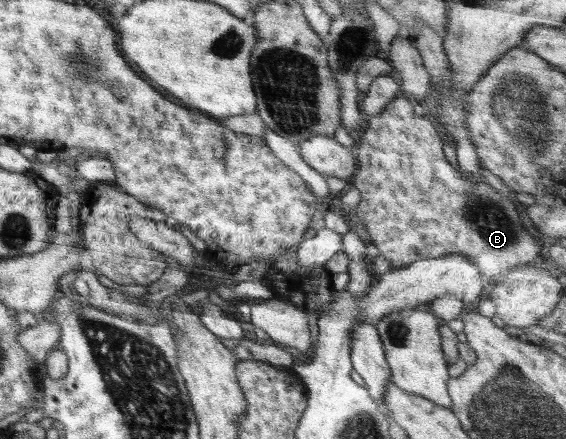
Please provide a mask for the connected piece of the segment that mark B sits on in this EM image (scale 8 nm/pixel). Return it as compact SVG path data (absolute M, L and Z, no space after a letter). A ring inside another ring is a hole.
M395 97L386 106L380 115L372 116L368 120L366 130L357 139L356 142L356 156L358 158L358 165L360 166L354 176L352 176L352 187L357 188L361 192L361 200L351 209L358 218L362 219L365 223L366 231L368 235L372 237L374 247L379 251L379 256L386 258L393 268L402 268L409 266L412 263L418 262L418 260L426 260L432 258L438 258L440 256L448 256L451 254L460 254L464 258L468 258L468 262L472 262L482 276L485 279L490 277L498 278L498 276L511 271L516 267L522 267L527 264L535 263L540 260L541 254L545 251L546 243L538 238L530 236L522 221L520 221L520 215L516 210L517 204L514 203L512 197L502 197L500 193L493 187L483 181L483 177L474 179L472 176L466 176L461 170L454 169L448 162L442 151L443 141L438 135L438 132L434 129L432 122L424 117L424 115L416 115L413 109L413 103L410 100L403 97ZM436 166L442 166L442 172L436 172Z

